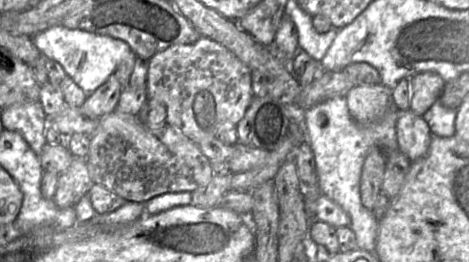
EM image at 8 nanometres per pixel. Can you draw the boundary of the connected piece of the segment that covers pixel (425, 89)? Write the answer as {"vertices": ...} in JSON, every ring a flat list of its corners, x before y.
{"vertices":[[421,72,412,77,409,109,422,116,440,97,445,81,434,72]]}

